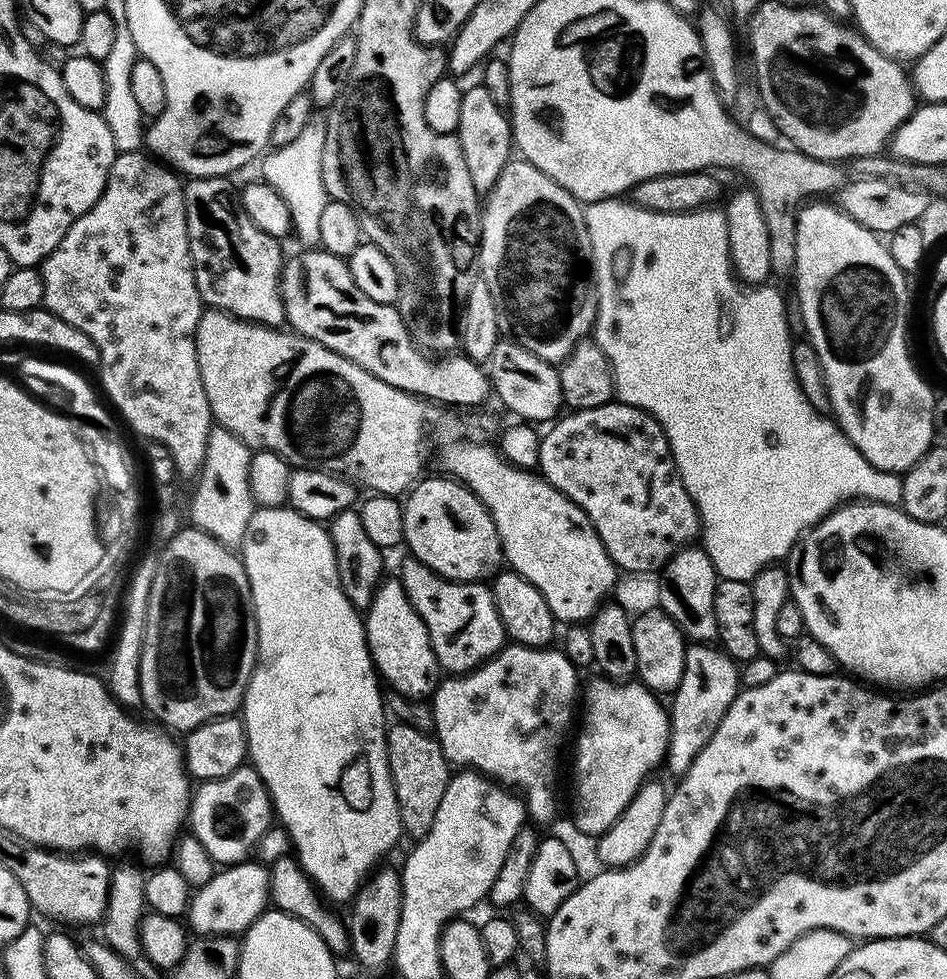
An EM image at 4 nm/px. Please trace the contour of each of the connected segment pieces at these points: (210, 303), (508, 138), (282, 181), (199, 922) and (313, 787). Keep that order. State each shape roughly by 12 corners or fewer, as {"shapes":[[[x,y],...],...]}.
{"shapes":[[[227,176],[184,184],[201,301],[285,323],[281,241]],[[483,84],[463,91],[456,135],[478,194],[512,158],[507,113]],[[324,120],[262,159],[300,246],[320,243]],[[221,867],[191,893],[187,927],[247,932],[269,907],[269,869]],[[257,507],[247,759],[347,905],[402,831],[323,523]]]}

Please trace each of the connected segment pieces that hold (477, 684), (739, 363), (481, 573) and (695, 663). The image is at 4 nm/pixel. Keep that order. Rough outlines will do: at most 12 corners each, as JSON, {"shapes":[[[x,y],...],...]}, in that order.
{"shapes":[[[509,643],[430,697],[449,765],[556,816],[562,650]],[[723,211],[586,212],[594,339],[721,580],[899,505]],[[421,479],[403,501],[411,559],[442,578],[502,568],[492,516],[465,484]],[[688,644],[670,703],[679,778],[741,690],[737,661]]]}

